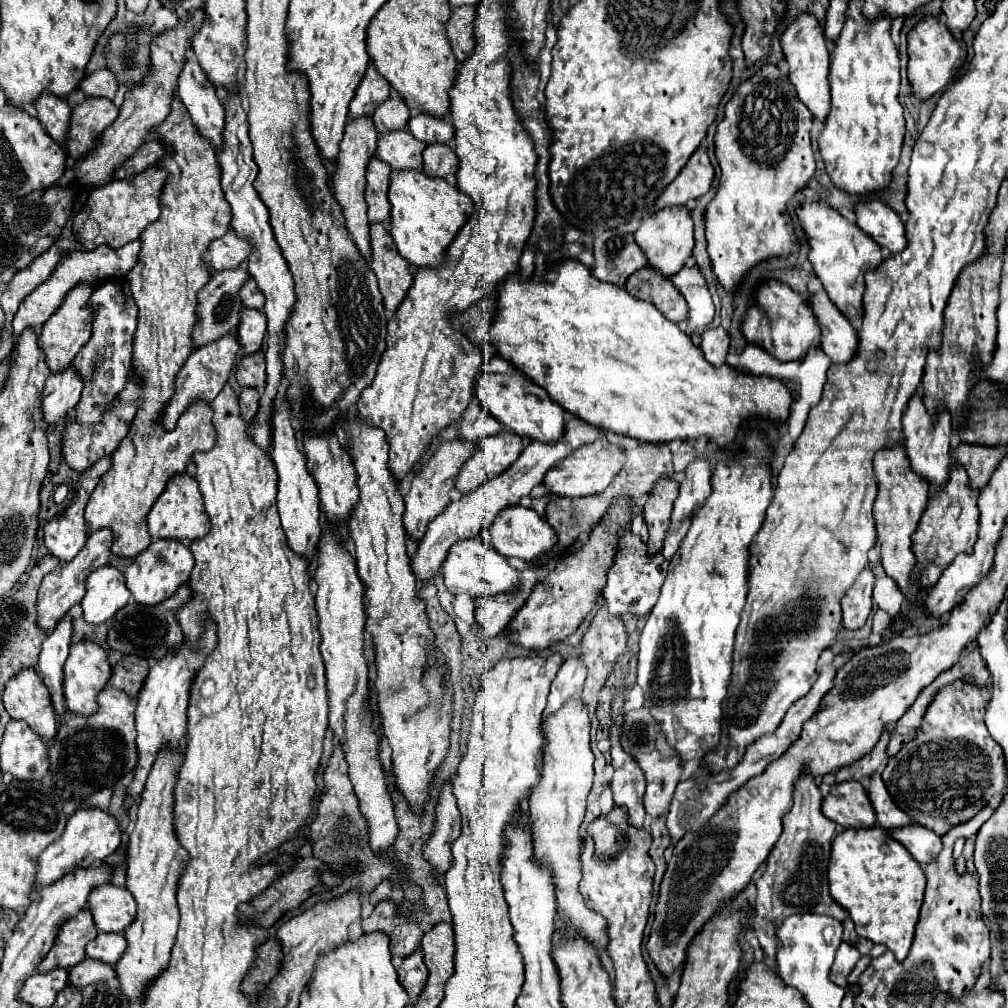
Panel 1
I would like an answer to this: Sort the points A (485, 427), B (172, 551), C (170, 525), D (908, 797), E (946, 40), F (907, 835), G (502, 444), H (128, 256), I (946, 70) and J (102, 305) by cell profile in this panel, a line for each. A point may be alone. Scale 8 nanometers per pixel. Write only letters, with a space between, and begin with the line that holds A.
A
B
C
D
E I
F
G
H
J

